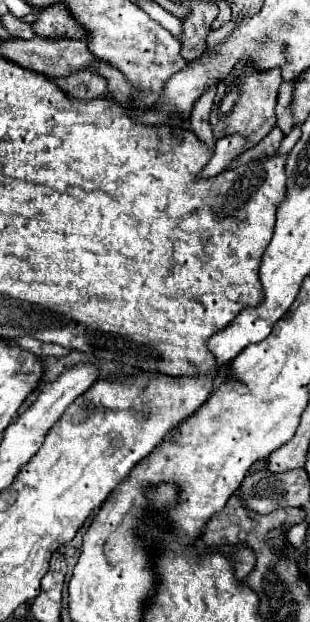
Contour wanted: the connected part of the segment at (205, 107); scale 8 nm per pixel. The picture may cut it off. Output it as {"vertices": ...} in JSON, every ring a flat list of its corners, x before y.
{"vertices":[[215,87,207,89,207,93,195,103,195,109,189,121,189,131,195,133,195,137,203,141,205,147,209,149,215,147,215,137,211,137,211,125,209,125,209,111,213,105,213,97,215,97]]}

